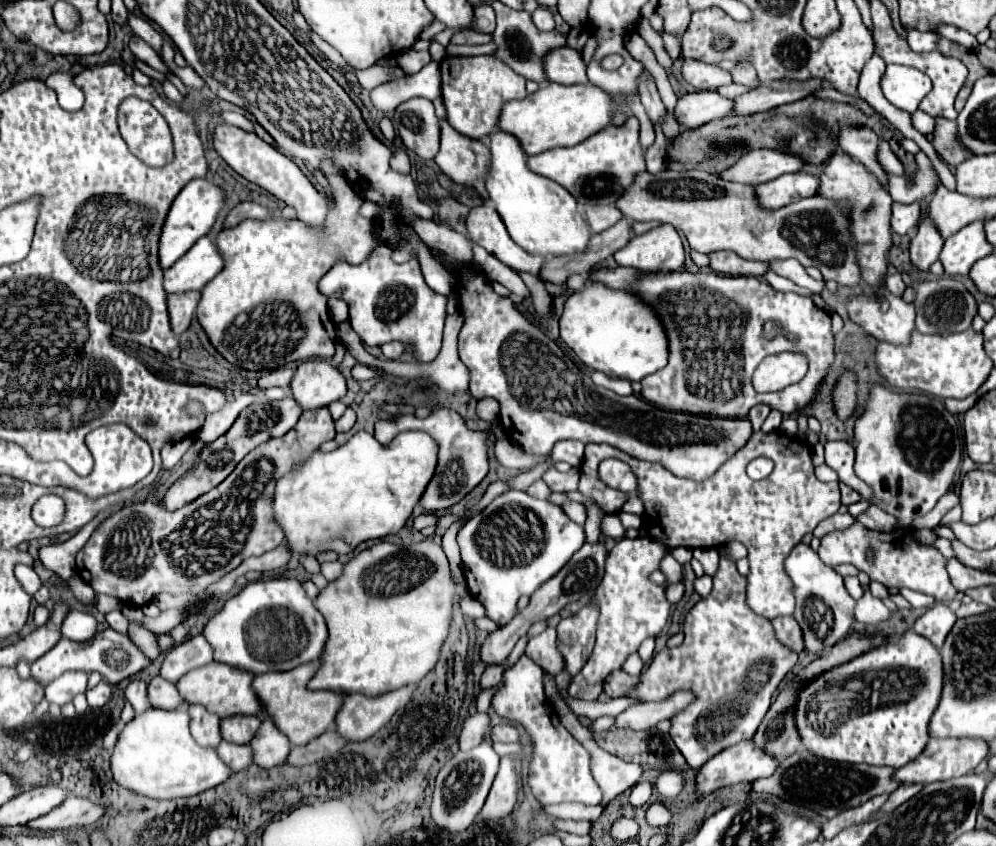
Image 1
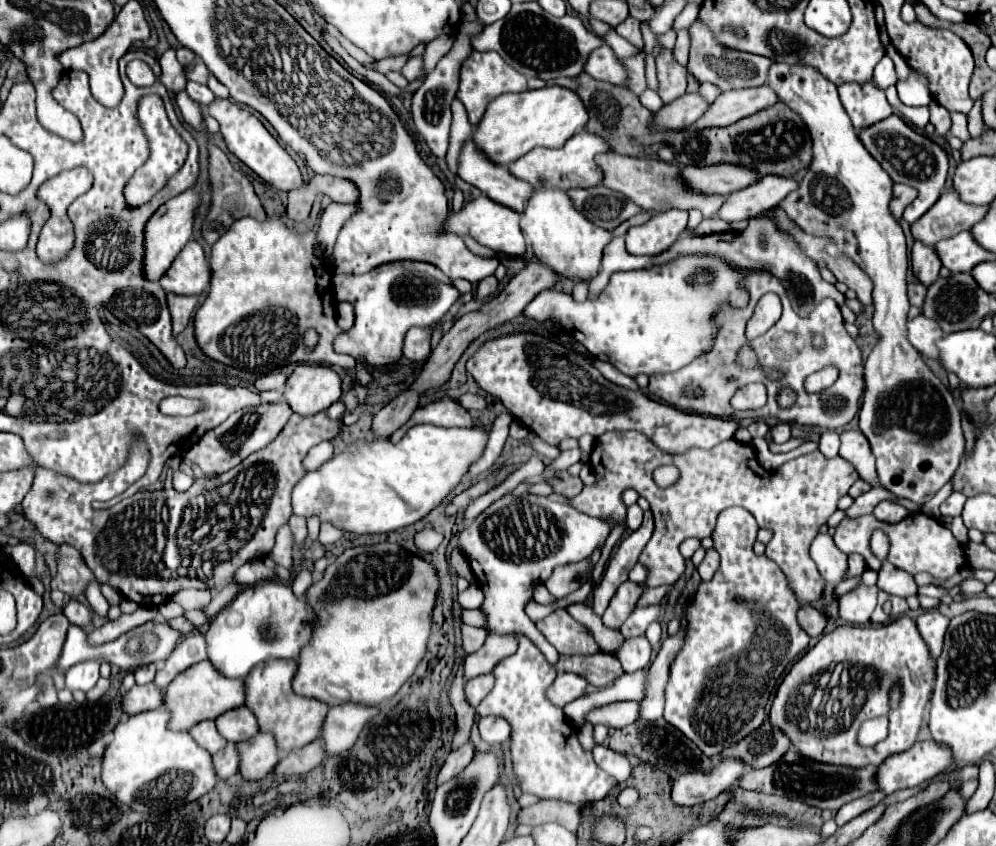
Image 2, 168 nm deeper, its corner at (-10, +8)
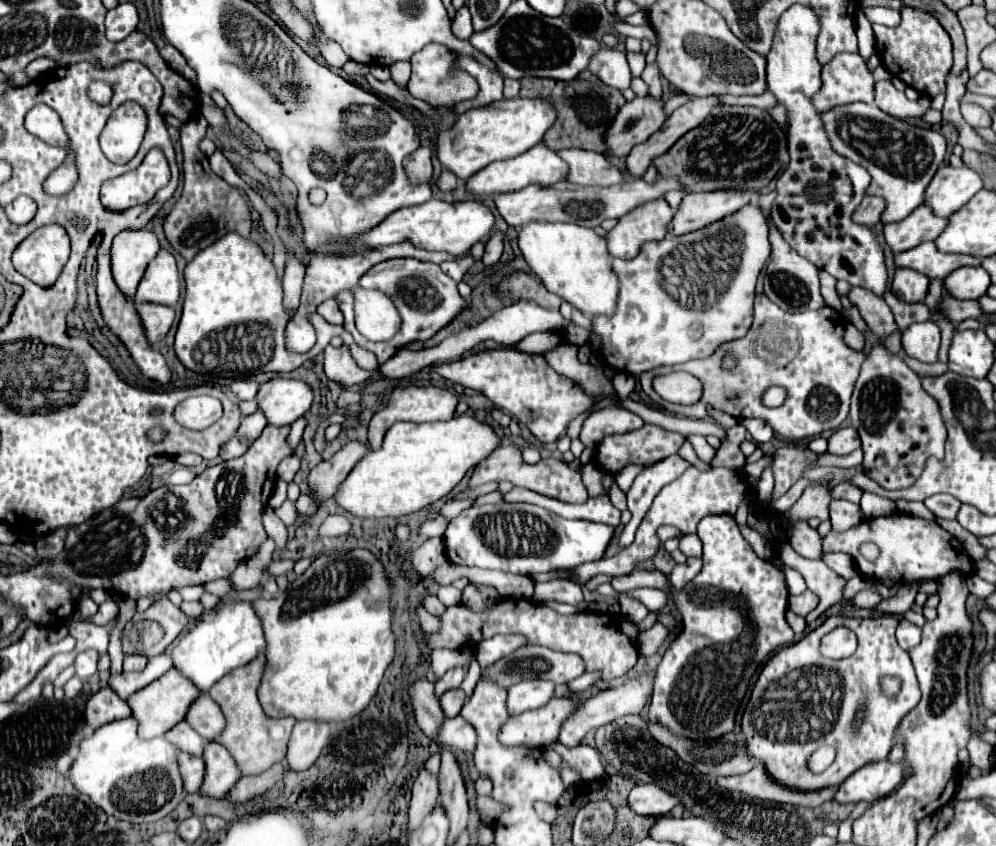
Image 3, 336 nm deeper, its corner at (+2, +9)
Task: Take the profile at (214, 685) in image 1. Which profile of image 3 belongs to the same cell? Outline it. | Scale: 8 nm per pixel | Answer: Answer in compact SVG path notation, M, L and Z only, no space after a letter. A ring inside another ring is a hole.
M172 669L164 673L156 683L150 683L148 687L144 687L144 691L138 691L136 695L128 697L128 703L132 703L132 715L140 723L140 737L154 739L154 737L166 735L166 731L170 731L176 723L186 719L190 705L202 695L204 691L200 691L188 677L184 677L178 669Z

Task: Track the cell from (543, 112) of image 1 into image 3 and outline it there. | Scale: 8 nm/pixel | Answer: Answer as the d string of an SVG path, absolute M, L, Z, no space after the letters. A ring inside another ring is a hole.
M514 97L502 99L500 103L490 103L488 107L480 107L476 111L468 111L468 115L458 115L454 127L450 131L438 133L438 159L442 167L456 173L458 179L466 181L470 175L490 165L492 161L516 157L538 145L546 131L558 119L558 111L552 103L542 97Z

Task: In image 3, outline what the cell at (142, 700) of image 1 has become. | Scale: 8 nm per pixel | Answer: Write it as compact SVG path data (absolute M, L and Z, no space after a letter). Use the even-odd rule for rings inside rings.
M128 655L124 657L124 671L142 671L146 667L146 657L144 655Z

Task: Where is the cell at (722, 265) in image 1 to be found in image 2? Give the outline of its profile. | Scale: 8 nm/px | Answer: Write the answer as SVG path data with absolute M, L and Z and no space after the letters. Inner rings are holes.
M770 208L768 212L762 212L760 216L754 216L750 220L748 228L740 234L738 232L736 234L734 232L724 232L724 234L678 240L654 264L670 262L680 254L716 254L716 256L726 258L728 262L732 262L740 270L760 268L760 270L766 270L772 276L776 276L782 282L784 290L788 292L788 298L792 298L790 300L792 308L800 316L808 316L812 312L812 308L816 304L820 304L820 300L824 300L824 298L832 298L832 300L836 300L838 306L844 306L844 302L846 302L844 294L840 294L836 290L836 286L822 280L822 276L818 272L818 264L814 260L808 260L808 256L804 256L804 250L800 248L800 244L796 244L796 240L792 240L792 236L788 236L788 232L780 232L780 228L776 228L776 224L772 224L772 212L774 210L776 208ZM764 216L768 216L768 220L764 220ZM760 238L766 238L766 248L760 248Z

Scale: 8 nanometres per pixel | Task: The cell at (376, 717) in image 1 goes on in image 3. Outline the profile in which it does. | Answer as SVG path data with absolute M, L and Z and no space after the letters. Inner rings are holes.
M298 721L292 739L288 743L286 763L294 771L308 769L322 753L322 749L330 741L330 723L326 721Z

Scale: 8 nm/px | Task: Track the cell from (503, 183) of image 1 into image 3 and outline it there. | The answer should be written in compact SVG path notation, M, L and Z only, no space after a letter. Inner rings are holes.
M530 221L518 233L518 247L528 267L538 275L542 285L578 307L584 315L612 315L618 297L618 279L610 269L606 241L588 227L574 223Z

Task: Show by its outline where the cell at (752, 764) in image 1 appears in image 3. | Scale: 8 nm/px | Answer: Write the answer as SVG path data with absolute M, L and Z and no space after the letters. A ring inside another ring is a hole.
M656 783L636 785L628 795L630 807L640 815L664 815L678 807L680 799Z

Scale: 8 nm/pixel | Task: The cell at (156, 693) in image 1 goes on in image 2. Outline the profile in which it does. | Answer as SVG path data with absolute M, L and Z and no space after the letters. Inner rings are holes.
M146 684L146 686L134 686L132 690L128 690L124 696L122 696L122 712L128 714L128 716L134 716L134 714L140 714L140 712L146 712L146 710L156 710L162 706L162 698L164 698L164 692L158 690L154 684Z

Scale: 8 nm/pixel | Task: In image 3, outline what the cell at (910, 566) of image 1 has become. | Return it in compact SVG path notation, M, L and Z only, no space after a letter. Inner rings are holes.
M894 513L890 517L878 517L878 519L864 519L862 523L850 527L848 531L830 531L824 537L824 551L842 551L854 557L858 563L860 573L872 577L872 579L892 579L896 583L910 585L910 581L922 581L922 579L940 579L950 571L972 571L972 561L962 549L960 541L952 537L948 531L944 531L938 523L926 521L920 517L910 517L904 513ZM864 541L872 541L878 545L880 555L876 561L868 561L860 553L860 545Z

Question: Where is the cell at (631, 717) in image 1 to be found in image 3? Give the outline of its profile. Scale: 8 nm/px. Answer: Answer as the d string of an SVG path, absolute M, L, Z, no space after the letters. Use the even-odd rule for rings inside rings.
M570 697L552 699L548 707L536 711L524 711L512 717L500 731L498 739L504 745L528 743L534 747L546 747L548 743L558 741L562 723L572 717L578 709L578 701Z

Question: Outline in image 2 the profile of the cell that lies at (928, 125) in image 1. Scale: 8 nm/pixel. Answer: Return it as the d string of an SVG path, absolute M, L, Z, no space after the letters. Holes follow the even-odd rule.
M954 112L952 114L952 128L950 128L950 134L960 138L962 142L968 142L970 140L970 134L966 130L966 114L960 114L960 112Z

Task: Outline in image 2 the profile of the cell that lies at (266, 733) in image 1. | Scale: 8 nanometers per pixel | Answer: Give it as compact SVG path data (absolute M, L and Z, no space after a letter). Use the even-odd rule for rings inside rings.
M260 732L260 734L252 736L252 740L238 742L236 748L240 752L240 774L242 774L244 780L262 780L278 764L278 748L276 748L276 740L272 740L272 734Z

